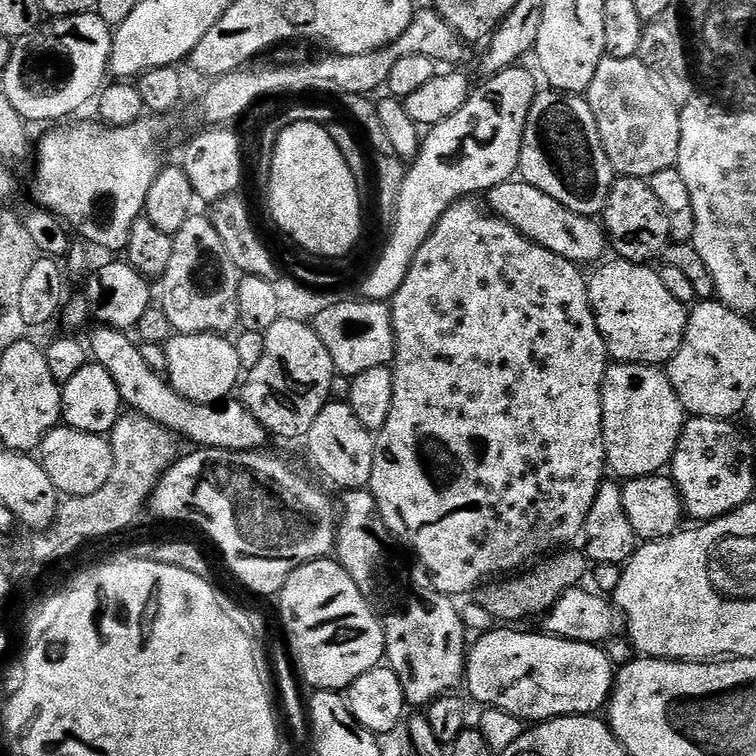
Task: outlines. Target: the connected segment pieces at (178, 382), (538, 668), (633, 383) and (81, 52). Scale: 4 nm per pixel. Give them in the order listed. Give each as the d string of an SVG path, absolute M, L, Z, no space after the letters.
M185 332L173 335L164 345L168 363L166 379L174 390L178 390L178 394L182 394L182 398L190 398L190 402L199 404L219 404L237 391L242 380L242 369L235 343L228 339L227 335L215 332Z
M500 626L504 628L496 628L493 632L488 632L485 636L480 636L476 641L471 641L470 647L466 652L466 659L464 662L464 679L463 683L468 684L467 695L471 697L473 701L477 700L478 703L482 704L485 709L487 708L498 708L510 715L514 715L523 722L543 722L546 720L553 720L559 716L591 716L599 713L607 705L611 694L612 685L614 683L614 666L610 662L610 658L604 652L603 647L598 644L587 644L586 642L574 642L573 640L563 640L557 636L549 636L547 634L541 634L539 631L536 632L515 632L515 627L512 626Z
M609 363L602 386L602 430L604 459L613 477L627 482L663 473L671 465L672 455L678 446L678 438L685 423L684 407L674 386L668 380L667 371L651 364Z
M87 12L77 16L49 19L41 23L40 27L29 36L15 41L12 45L10 62L2 70L4 76L2 90L10 106L14 106L14 110L18 110L22 118L31 120L33 124L43 125L47 125L48 120L67 121L64 119L74 115L79 108L84 108L87 104L89 107L99 96L100 89L105 87L110 76L108 63L112 53L112 34L113 29L102 17L97 16L95 12Z

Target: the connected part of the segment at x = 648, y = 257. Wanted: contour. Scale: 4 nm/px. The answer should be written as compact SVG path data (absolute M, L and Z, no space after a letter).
M621 176L612 183L608 205L602 213L602 223L611 251L619 259L635 264L648 264L652 259L663 257L664 248L672 240L670 218L654 194L651 183L642 178Z

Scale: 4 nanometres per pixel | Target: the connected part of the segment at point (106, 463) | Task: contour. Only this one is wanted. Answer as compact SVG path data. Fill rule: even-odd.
M67 426L53 428L38 449L40 465L46 474L50 474L50 482L54 482L57 492L64 498L102 490L102 486L106 486L106 478L110 478L110 470L114 470L115 457L113 445L104 436L86 434Z

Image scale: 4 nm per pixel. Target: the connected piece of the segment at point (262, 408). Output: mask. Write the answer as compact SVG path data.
M282 318L264 332L262 362L247 369L238 396L273 437L296 440L300 436L301 439L307 437L314 418L330 403L330 382L334 382L336 375L330 350L322 346L315 327L311 323Z

